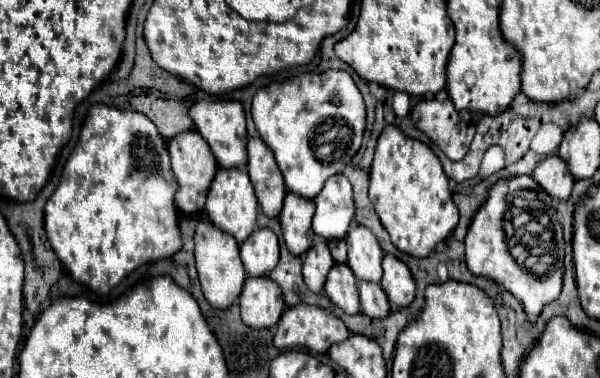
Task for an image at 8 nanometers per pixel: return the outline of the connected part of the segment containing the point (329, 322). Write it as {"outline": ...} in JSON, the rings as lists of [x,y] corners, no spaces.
{"outline":[[[300,303],[296,307],[288,307],[284,315],[280,317],[280,323],[276,325],[274,333],[274,347],[280,351],[292,351],[292,349],[304,349],[310,353],[326,353],[328,347],[342,343],[348,339],[348,329],[344,327],[342,319],[336,317],[330,311],[324,311],[320,307],[312,307],[306,303]]]}

